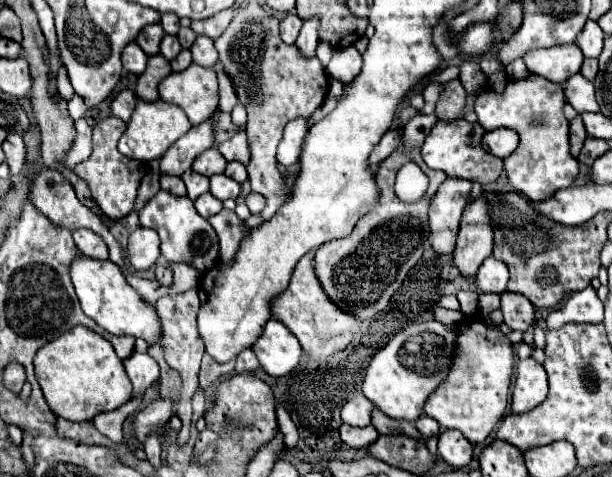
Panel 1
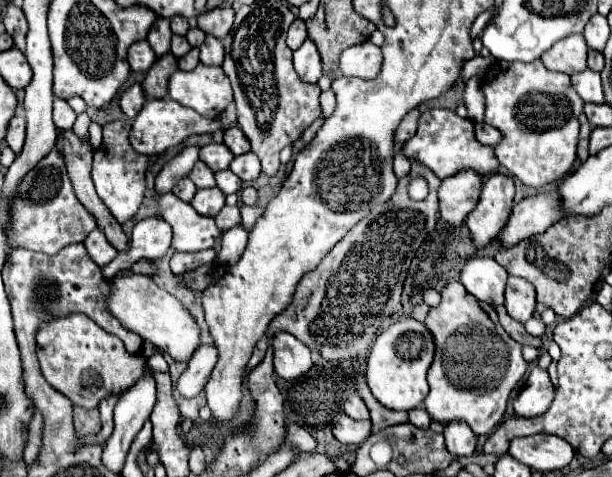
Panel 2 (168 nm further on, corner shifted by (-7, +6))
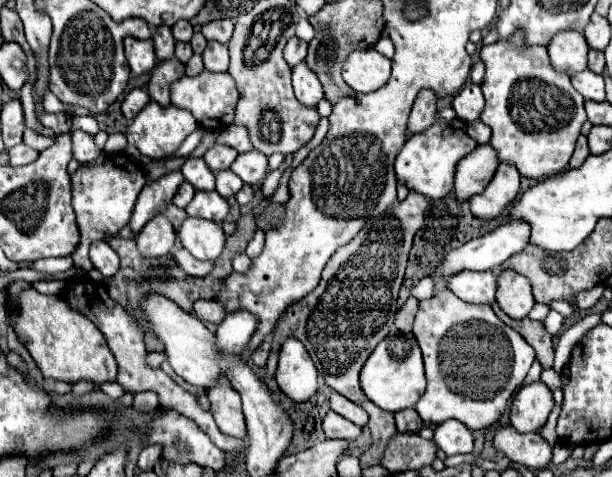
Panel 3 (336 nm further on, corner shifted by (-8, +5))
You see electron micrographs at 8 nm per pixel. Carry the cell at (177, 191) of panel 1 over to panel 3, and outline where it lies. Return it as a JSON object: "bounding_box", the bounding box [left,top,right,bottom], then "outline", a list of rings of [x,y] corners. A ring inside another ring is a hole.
{"bounding_box":[174,181,196,209],"outline":[[[184,181],[184,183],[180,185],[180,189],[178,189],[178,193],[174,195],[174,205],[180,207],[180,209],[184,209],[184,207],[192,201],[194,193],[196,193],[196,189],[194,189],[188,181]]]}

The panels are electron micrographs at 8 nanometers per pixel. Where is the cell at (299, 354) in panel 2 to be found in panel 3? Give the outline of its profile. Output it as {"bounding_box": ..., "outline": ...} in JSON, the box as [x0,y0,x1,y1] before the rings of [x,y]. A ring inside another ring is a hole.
{"bounding_box":[276,337,318,403],"outline":[[[290,337],[280,349],[280,361],[276,369],[276,383],[280,391],[296,403],[306,403],[318,391],[318,373],[308,357],[304,345]]]}

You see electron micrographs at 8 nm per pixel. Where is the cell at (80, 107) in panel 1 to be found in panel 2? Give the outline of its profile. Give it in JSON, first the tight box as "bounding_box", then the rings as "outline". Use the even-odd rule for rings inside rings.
{"bounding_box":[73,112,91,138],"outline":[[[83,112],[83,114],[79,114],[77,116],[77,120],[75,120],[75,124],[73,124],[73,132],[79,136],[85,136],[85,138],[89,138],[89,134],[87,134],[87,128],[89,128],[89,124],[91,124],[91,118],[89,118],[89,114],[87,112]]]}

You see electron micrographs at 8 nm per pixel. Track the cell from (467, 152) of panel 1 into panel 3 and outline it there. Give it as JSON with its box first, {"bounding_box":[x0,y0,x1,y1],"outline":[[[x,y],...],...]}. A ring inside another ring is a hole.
{"bounding_box":[394,119,476,199],"outline":[[[456,119],[454,121],[434,121],[432,127],[428,127],[426,131],[422,133],[416,133],[412,135],[402,151],[398,153],[396,157],[396,163],[394,163],[394,171],[396,171],[396,179],[400,185],[408,187],[410,191],[416,191],[416,193],[422,193],[430,199],[440,199],[444,195],[448,195],[454,187],[454,169],[456,169],[456,163],[466,157],[470,151],[476,149],[476,141],[472,141],[466,133],[466,127],[464,123],[460,123]]]}

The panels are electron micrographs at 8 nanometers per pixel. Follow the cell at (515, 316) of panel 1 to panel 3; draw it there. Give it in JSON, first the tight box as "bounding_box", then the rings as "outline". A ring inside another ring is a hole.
{"bounding_box":[496,269,534,319],"outline":[[[502,269],[498,273],[496,301],[508,317],[524,319],[534,307],[532,287],[528,285],[528,279],[512,269]]]}

